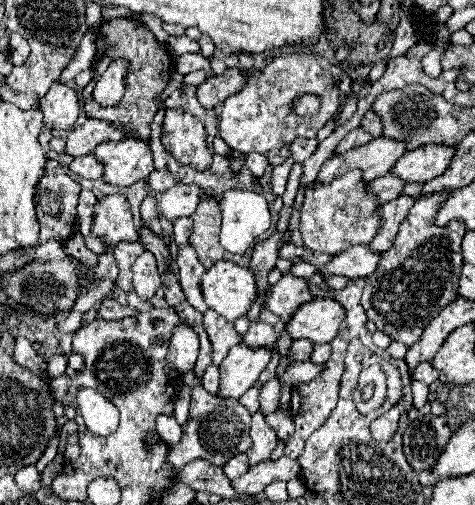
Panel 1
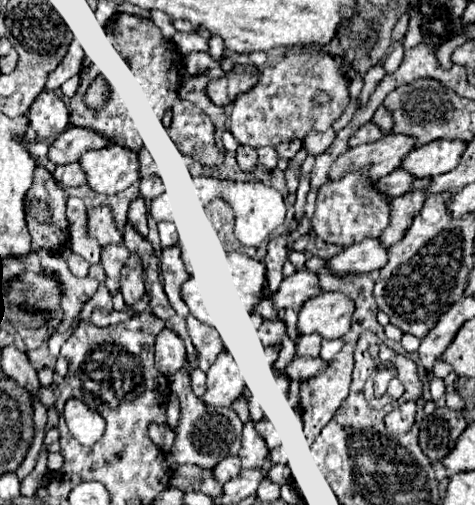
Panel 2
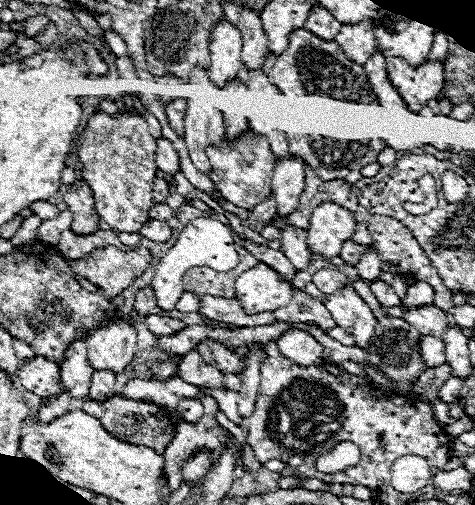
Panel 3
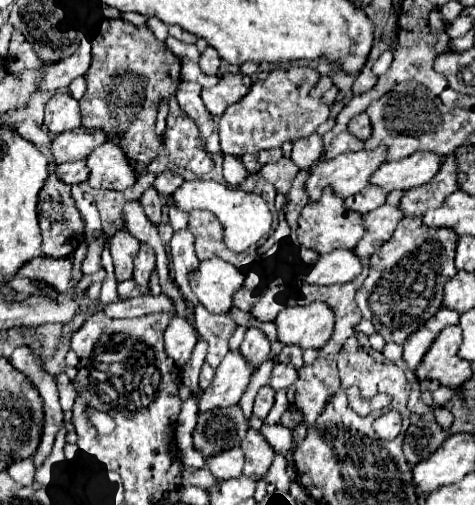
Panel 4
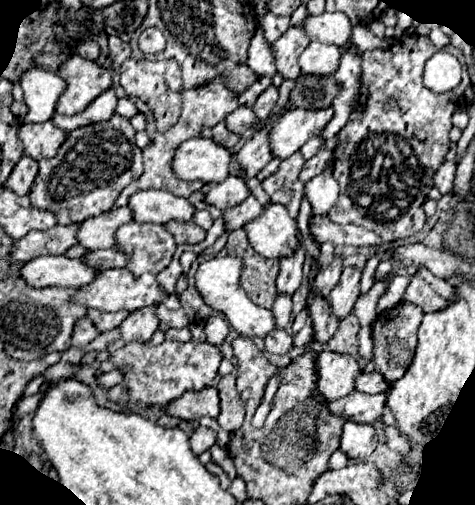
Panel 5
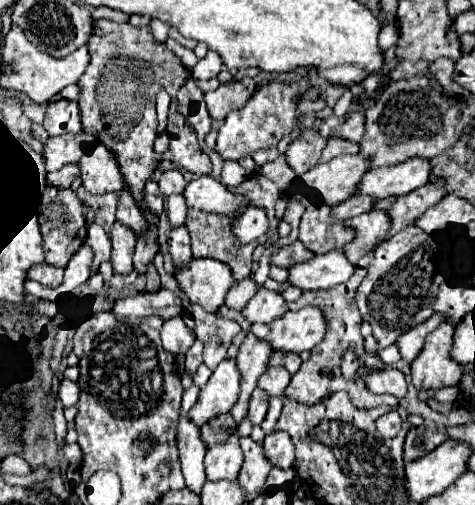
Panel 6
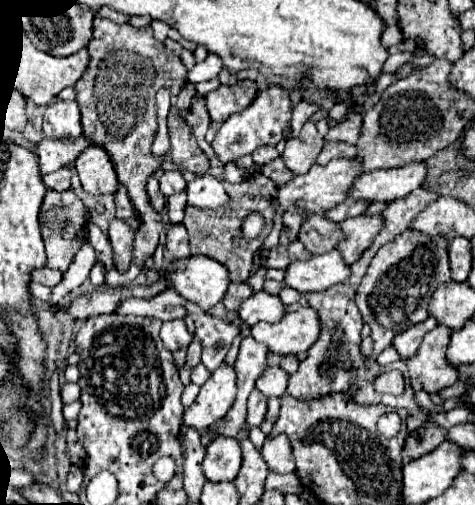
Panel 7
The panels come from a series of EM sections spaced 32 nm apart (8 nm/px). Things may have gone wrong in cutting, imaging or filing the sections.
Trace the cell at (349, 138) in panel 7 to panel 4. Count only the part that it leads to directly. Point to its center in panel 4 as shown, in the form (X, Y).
(361, 127)

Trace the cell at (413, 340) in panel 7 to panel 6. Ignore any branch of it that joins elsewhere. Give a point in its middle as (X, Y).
(409, 344)

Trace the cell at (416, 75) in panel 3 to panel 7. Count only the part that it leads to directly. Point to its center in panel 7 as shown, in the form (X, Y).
(429, 371)

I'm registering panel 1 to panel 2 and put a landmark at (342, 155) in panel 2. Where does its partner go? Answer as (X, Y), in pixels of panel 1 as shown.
(327, 163)

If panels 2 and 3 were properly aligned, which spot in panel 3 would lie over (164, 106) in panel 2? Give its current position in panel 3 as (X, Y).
(75, 283)

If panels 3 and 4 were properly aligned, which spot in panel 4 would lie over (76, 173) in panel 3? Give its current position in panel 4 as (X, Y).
(254, 72)

